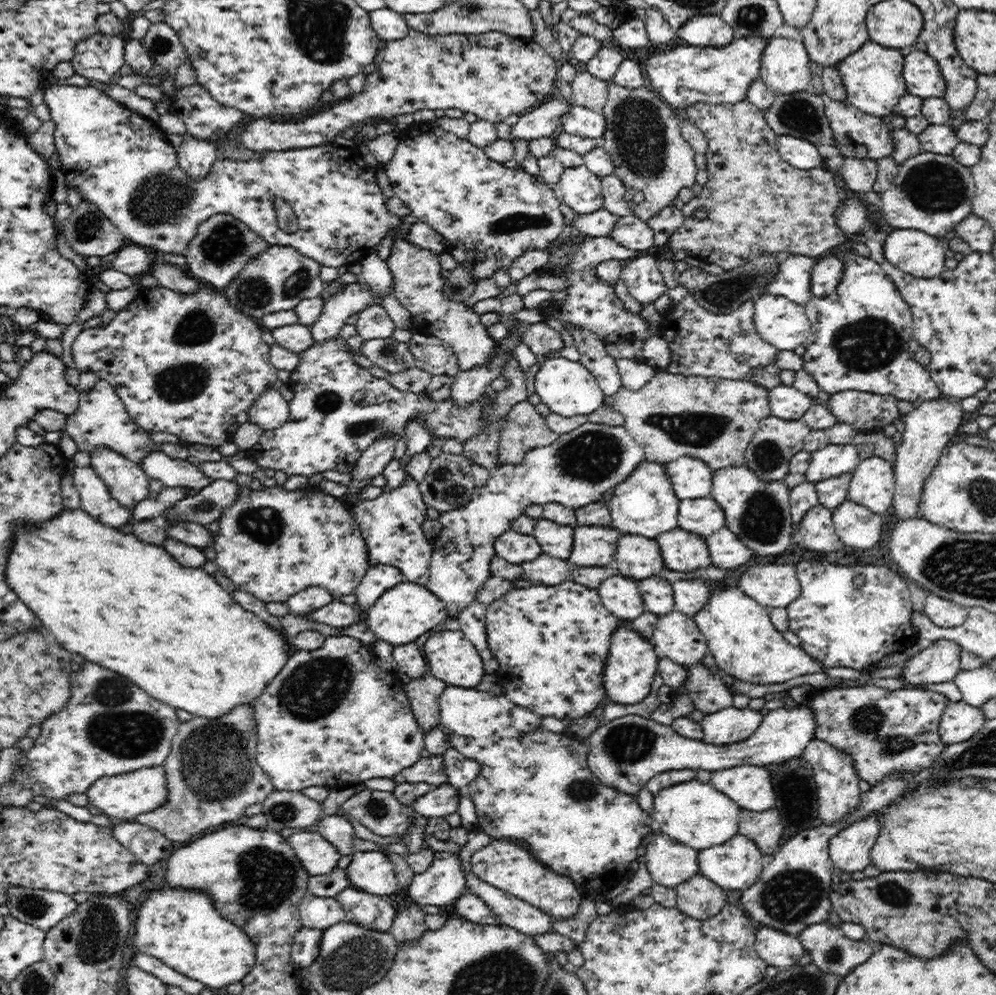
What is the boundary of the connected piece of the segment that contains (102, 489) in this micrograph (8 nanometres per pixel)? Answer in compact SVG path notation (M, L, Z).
M75 466L71 473L73 486L80 494L80 508L86 514L114 528L126 525L132 510L122 507L114 500L104 481L98 477L91 466L85 468Z

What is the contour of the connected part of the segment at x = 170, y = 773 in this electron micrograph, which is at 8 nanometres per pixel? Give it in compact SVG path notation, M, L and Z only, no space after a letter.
M252 705L238 706L238 708L234 708L228 716L222 716L220 718L215 718L214 720L210 720L206 717L192 717L192 720L190 721L181 722L176 736L172 739L170 754L162 764L164 769L166 769L166 781L168 781L167 787L169 795L167 801L161 807L155 808L152 812L145 812L144 814L138 815L135 818L135 821L162 833L166 838L168 838L168 840L178 843L187 843L187 841L192 840L192 838L198 838L198 836L208 834L208 832L212 832L212 830L216 831L216 826L220 826L222 828L224 824L228 824L228 822L231 824L243 822L246 817L244 810L246 810L248 806L256 804L256 802L262 803L266 796L275 789L270 783L266 772L264 772L257 763L256 748L256 723L254 722L254 710Z

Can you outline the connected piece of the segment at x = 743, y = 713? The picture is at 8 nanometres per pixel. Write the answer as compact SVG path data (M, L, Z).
M729 707L708 714L700 722L703 741L708 744L734 744L754 734L765 716L761 710Z

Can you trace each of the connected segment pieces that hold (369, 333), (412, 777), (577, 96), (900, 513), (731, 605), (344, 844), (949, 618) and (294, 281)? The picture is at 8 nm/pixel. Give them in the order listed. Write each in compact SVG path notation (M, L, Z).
M381 305L367 307L354 324L357 335L363 340L392 337L394 322Z
M432 754L429 757L422 757L414 766L402 773L394 776L394 782L400 783L420 783L426 782L432 786L448 783L445 773L442 754Z
M588 71L578 73L570 85L576 105L601 111L608 100L610 81L600 80Z
M950 400L922 401L922 404L903 415L905 430L897 436L901 445L896 451L893 462L895 469L895 493L892 501L893 512L899 521L913 519L920 516L922 489L926 479L938 464L942 451L948 442L956 441L961 435L962 414L960 404Z
M738 587L713 589L710 592L706 606L696 612L693 619L705 637L709 653L720 672L732 675L738 681L758 685L784 683L816 673L826 674L827 669L820 660L784 640L770 618L771 609L746 596Z
M341 812L326 815L318 825L318 833L335 844L341 854L353 854L350 842L356 838L352 824Z
M928 593L923 611L940 628L956 628L967 619L967 609L932 593Z
M269 245L247 261L236 278L220 292L236 309L258 320L272 312L293 310L306 298L321 297L326 283L320 277L321 267L319 262L300 254L291 246Z

